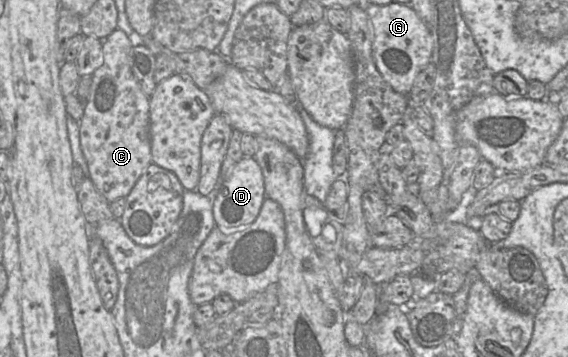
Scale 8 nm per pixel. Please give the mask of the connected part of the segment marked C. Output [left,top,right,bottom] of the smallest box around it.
[79,28,152,202]

